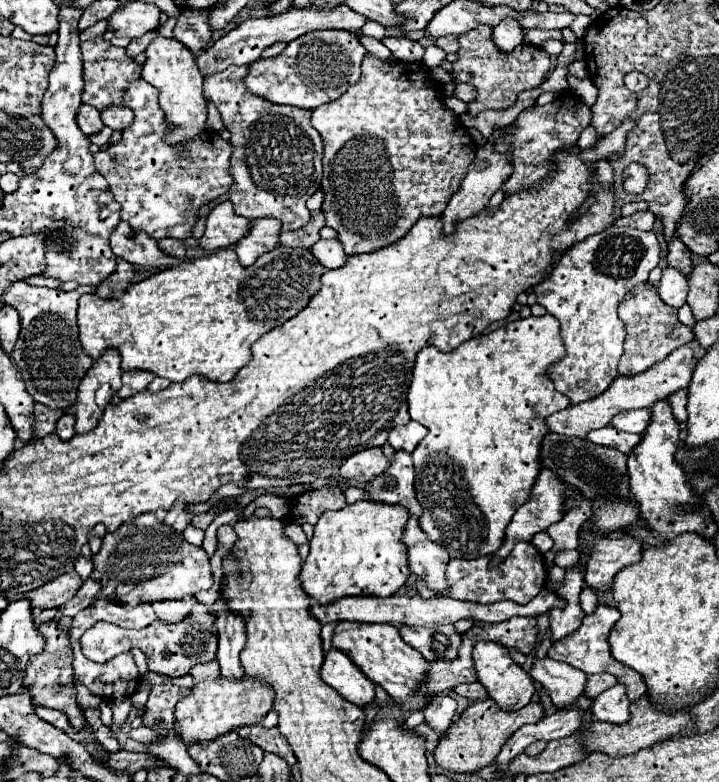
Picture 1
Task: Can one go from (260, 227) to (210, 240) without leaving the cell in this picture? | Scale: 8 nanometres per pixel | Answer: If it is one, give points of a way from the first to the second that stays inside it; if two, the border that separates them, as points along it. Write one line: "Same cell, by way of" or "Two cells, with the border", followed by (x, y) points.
Two cells, with the border (233, 248), (234, 245), (237, 242), (239, 242), (241, 238), (243, 238), (243, 236), (247, 235), (250, 226), (250, 219)

